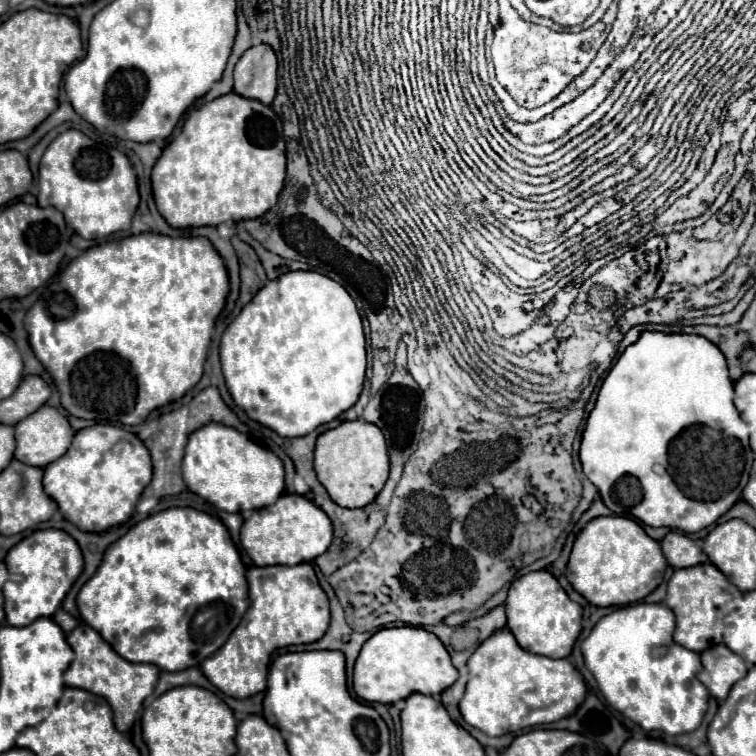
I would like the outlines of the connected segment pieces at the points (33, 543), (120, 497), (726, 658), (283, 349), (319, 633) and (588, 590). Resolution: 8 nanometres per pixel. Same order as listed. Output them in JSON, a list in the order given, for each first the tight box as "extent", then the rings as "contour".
[{"extent":[3,529,83,627],"contour":[[[41,529],[19,541],[5,557],[9,579],[3,585],[5,619],[13,627],[29,625],[37,617],[51,617],[67,591],[83,571],[83,555],[77,541],[61,529]]]},{"extent":[43,423,151,533],"contour":[[[103,423],[77,431],[67,453],[49,463],[43,477],[45,493],[57,501],[63,517],[91,533],[125,523],[149,483],[151,453],[145,443],[135,433]]]},{"extent":[697,643,749,701],"contour":[[[723,643],[705,649],[701,653],[701,663],[703,671],[697,677],[719,701],[723,701],[731,687],[749,671],[747,661]]]},{"extent":[221,271,365,437],"contour":[[[289,271],[269,281],[221,337],[221,367],[233,401],[281,437],[311,433],[355,405],[363,389],[365,365],[365,335],[355,301],[343,285],[315,271]]]},{"extent":[201,563,329,697],"contour":[[[309,563],[251,567],[247,571],[251,607],[225,645],[201,663],[205,677],[225,695],[251,697],[267,687],[267,657],[273,651],[321,639],[329,627],[329,599]]]},{"extent":[567,515,665,607],"contour":[[[611,515],[589,521],[577,535],[567,563],[567,579],[577,593],[597,607],[631,605],[645,599],[663,581],[665,567],[661,545],[637,521]]]}]

